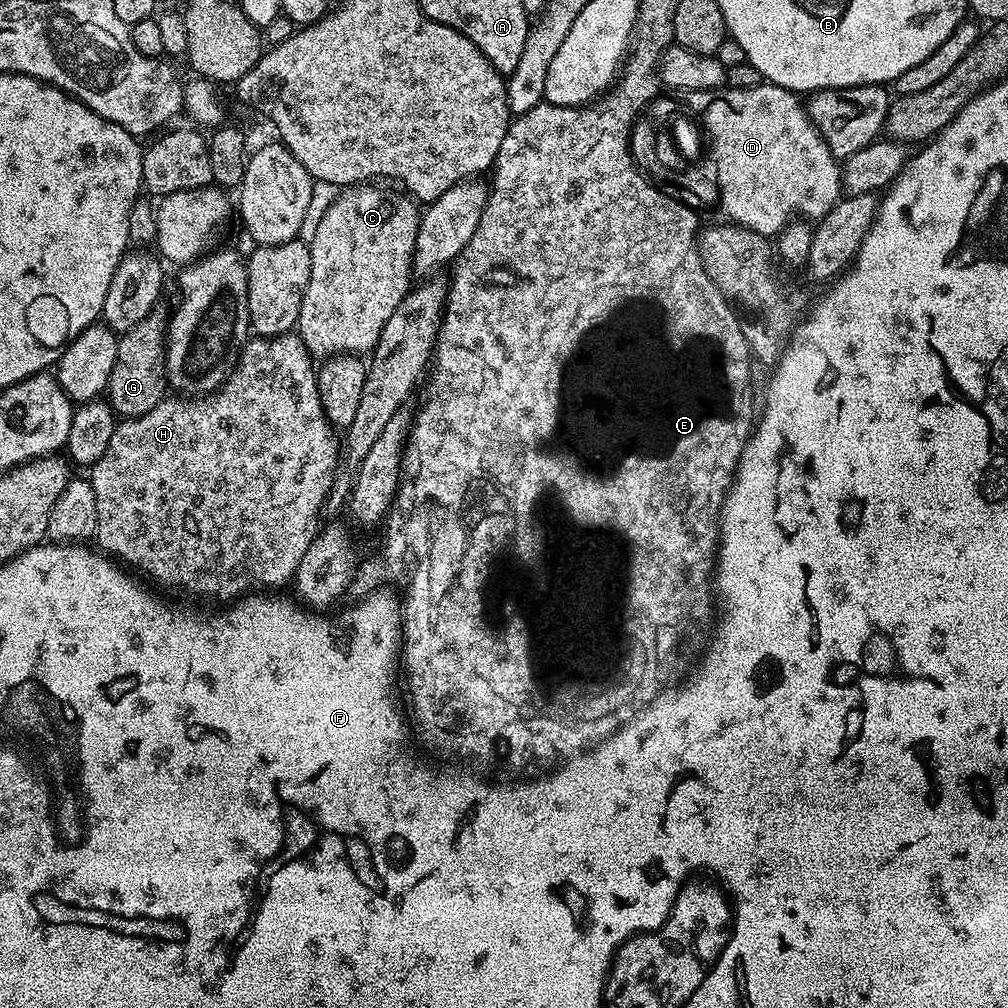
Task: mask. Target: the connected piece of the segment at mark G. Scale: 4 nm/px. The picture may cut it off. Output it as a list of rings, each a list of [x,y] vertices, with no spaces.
[[[153,310],[149,316],[142,318],[142,322],[138,322],[138,326],[119,337],[118,358],[114,358],[114,370],[110,370],[110,382],[106,389],[106,399],[117,417],[141,416],[146,414],[146,410],[154,410],[154,406],[165,399],[166,380],[161,375],[164,372],[165,343],[166,316],[160,310]]]

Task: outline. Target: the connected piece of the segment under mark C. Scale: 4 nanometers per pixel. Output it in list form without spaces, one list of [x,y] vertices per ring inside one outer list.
[[[376,182],[351,185],[337,195],[326,214],[322,214],[322,222],[318,222],[318,230],[314,230],[314,238],[308,244],[310,282],[302,298],[298,335],[308,347],[309,356],[327,358],[341,354],[368,354],[375,348],[384,323],[394,310],[398,310],[410,291],[408,276],[413,275],[412,251],[416,248],[421,215],[417,201],[411,196]]]

